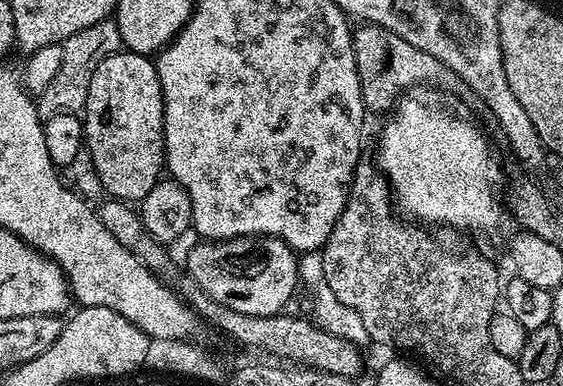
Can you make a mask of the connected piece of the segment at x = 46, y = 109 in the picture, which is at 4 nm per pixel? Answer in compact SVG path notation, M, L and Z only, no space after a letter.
M111 18L90 25L64 40L62 65L58 65L58 73L54 73L50 85L46 85L46 89L39 92L38 95L36 108L41 120L49 119L55 115L75 115L83 112L86 97L90 93L90 77L94 77L94 69L98 69L98 65L106 56L116 54L121 47L120 34Z

